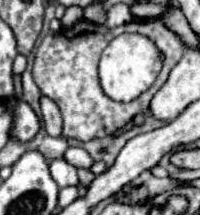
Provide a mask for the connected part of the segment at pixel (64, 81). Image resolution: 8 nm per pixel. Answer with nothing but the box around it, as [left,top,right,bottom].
[33,23,183,141]

